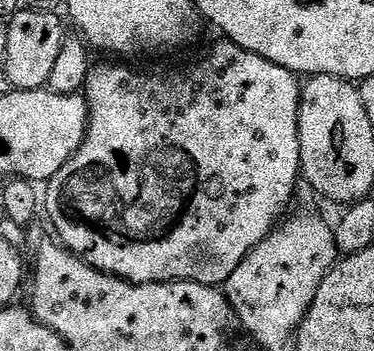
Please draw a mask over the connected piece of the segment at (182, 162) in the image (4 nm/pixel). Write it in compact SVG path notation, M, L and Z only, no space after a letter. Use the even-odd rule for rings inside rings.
M223 39L221 43L216 45L199 64L194 64L191 68L184 69L183 72L166 72L163 76L153 76L150 72L137 72L136 69L129 68L126 65L129 63L126 62L110 62L114 64L102 64L99 68L98 65L91 67L90 76L86 79L84 89L86 105L90 111L90 125L86 128L86 137L78 153L45 185L46 192L44 188L44 212L45 215L46 212L50 215L50 224L58 231L57 239L69 252L76 253L85 264L91 264L96 270L106 272L109 276L119 276L121 280L126 280L129 284L169 284L171 280L191 280L197 284L222 286L225 285L226 279L232 274L232 270L236 270L236 266L240 266L240 262L244 262L247 254L256 246L260 246L260 242L264 242L266 237L275 231L279 221L287 215L286 207L289 206L290 199L294 196L294 187L297 186L298 180L300 184L300 173L302 171L302 163L300 162L300 134L298 133L298 111L302 101L299 77L276 62L268 62L268 58L264 58L260 54L252 54L248 50L236 46L231 40Z

